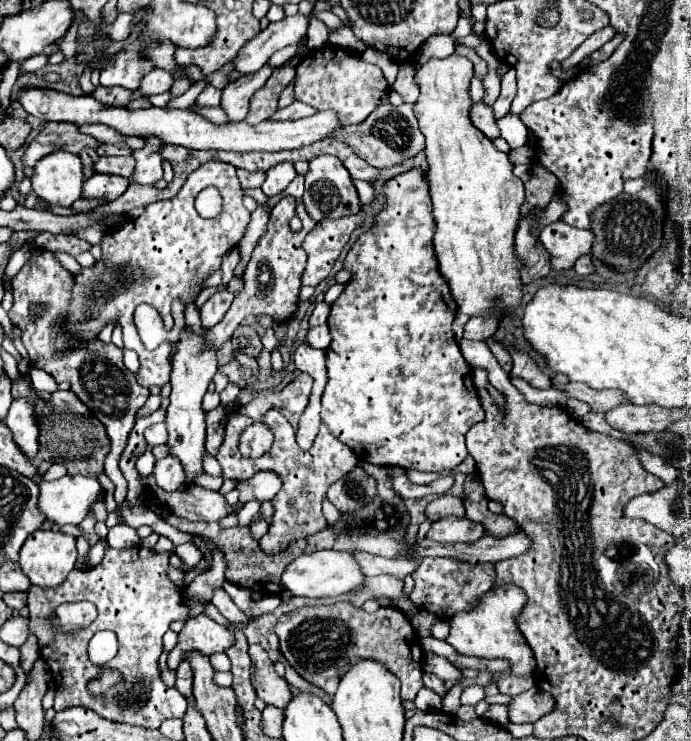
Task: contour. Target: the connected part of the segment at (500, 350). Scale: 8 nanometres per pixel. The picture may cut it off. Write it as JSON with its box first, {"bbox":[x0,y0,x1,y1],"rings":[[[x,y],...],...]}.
{"bbox":[485,338,513,372],"rings":[[[487,338],[485,340],[487,342],[487,346],[489,346],[489,350],[493,350],[493,356],[497,358],[497,362],[501,362],[501,368],[505,370],[505,372],[511,372],[511,368],[513,368],[513,362],[511,362],[511,356],[509,356],[509,352],[495,340],[495,338]]]}

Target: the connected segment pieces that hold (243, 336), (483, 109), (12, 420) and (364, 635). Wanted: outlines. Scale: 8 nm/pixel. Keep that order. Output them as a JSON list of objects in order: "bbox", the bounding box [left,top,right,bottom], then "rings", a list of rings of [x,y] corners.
[{"bbox":[233,326,261,356],"rings":[[[239,326],[237,330],[235,330],[235,334],[233,334],[233,348],[235,350],[243,350],[245,354],[249,354],[249,356],[259,356],[259,352],[261,352],[261,338],[259,338],[259,334],[251,328],[251,326]]]},{"bbox":[471,104,501,140],"rings":[[[473,104],[473,108],[471,108],[471,120],[473,120],[473,124],[475,124],[487,138],[495,140],[495,138],[501,136],[499,126],[497,126],[497,122],[495,122],[495,118],[493,118],[493,108],[491,108],[491,106],[487,106],[487,104]]]},{"bbox":[5,398,39,458],"rings":[[[15,398],[13,406],[7,412],[5,424],[13,432],[13,440],[19,444],[19,448],[29,458],[35,458],[35,454],[39,452],[39,426],[35,406],[25,398]]]},{"bbox":[275,602,423,700],"rings":[[[335,602],[323,606],[303,606],[297,612],[285,614],[275,626],[279,636],[279,650],[285,660],[307,682],[335,694],[343,674],[363,658],[381,662],[401,682],[401,700],[415,700],[423,688],[423,650],[417,644],[417,636],[405,614],[397,608],[379,608],[375,614],[367,614],[349,602]]]}]

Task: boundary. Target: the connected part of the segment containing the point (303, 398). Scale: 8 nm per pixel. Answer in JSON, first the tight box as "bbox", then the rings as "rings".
{"bbox":[237,372,313,422],"rings":[[[299,372],[283,390],[259,392],[257,398],[253,398],[249,404],[243,404],[237,414],[245,414],[257,422],[269,408],[286,409],[301,414],[307,406],[311,386],[313,386],[313,378],[309,374]]]}

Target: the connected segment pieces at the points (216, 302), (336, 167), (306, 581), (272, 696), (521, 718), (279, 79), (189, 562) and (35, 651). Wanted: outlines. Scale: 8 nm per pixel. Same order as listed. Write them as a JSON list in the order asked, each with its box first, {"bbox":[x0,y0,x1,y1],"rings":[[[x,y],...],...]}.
[{"bbox":[201,292,235,330],"rings":[[[217,292],[213,294],[201,308],[201,322],[205,330],[211,330],[215,322],[221,320],[221,316],[229,310],[235,294],[233,292]]]},{"bbox":[303,156,361,222],"rings":[[[319,156],[309,162],[309,172],[305,174],[305,194],[303,194],[305,210],[311,214],[315,222],[323,218],[343,218],[349,214],[357,214],[361,210],[357,190],[351,182],[351,176],[347,168],[341,164],[341,160],[333,156]]]},{"bbox":[281,550,365,598],"rings":[[[319,550],[315,554],[303,554],[295,562],[291,562],[281,576],[283,590],[293,592],[295,596],[307,596],[307,598],[341,596],[359,588],[363,582],[365,582],[365,576],[361,574],[361,568],[357,566],[353,554],[335,552],[335,550]]]},{"bbox":[249,644,293,710],"rings":[[[259,644],[249,646],[249,656],[253,662],[253,674],[251,674],[251,684],[261,700],[267,704],[273,704],[281,710],[285,710],[285,702],[293,698],[293,692],[285,678],[277,676],[273,662],[269,660],[267,652]]]},{"bbox":[509,688,555,724],"rings":[[[531,688],[519,696],[513,696],[509,704],[509,718],[513,724],[535,724],[539,718],[555,710],[555,700],[551,694]]]},{"bbox":[245,68,295,120],"rings":[[[277,68],[269,82],[261,90],[257,90],[255,96],[251,98],[251,108],[245,120],[265,120],[265,114],[269,118],[273,112],[277,112],[277,100],[293,78],[295,78],[293,68]]]},{"bbox":[175,544,201,572],"rings":[[[181,544],[181,546],[177,546],[175,554],[181,558],[185,572],[193,570],[201,562],[201,552],[193,544]]]},{"bbox":[19,636,39,682],"rings":[[[29,636],[25,640],[25,644],[19,648],[21,652],[21,668],[25,672],[25,678],[29,682],[29,674],[31,674],[31,668],[33,668],[33,662],[37,662],[39,658],[39,648],[37,648],[37,638],[35,636]]]}]

